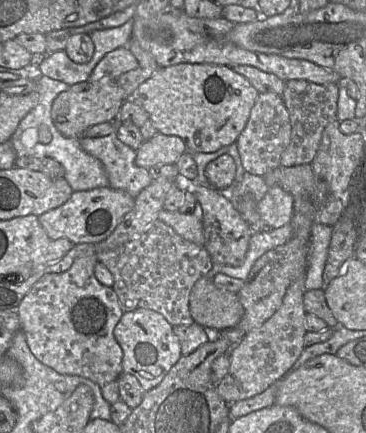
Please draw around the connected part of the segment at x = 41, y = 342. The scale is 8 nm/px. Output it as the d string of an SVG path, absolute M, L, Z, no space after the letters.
M96 255L76 259L63 273L42 276L17 307L20 329L25 333L28 347L38 361L65 375L78 375L103 386L117 380L122 374L123 351L114 337L114 328L123 315L116 292L101 284L94 274L98 263Z

